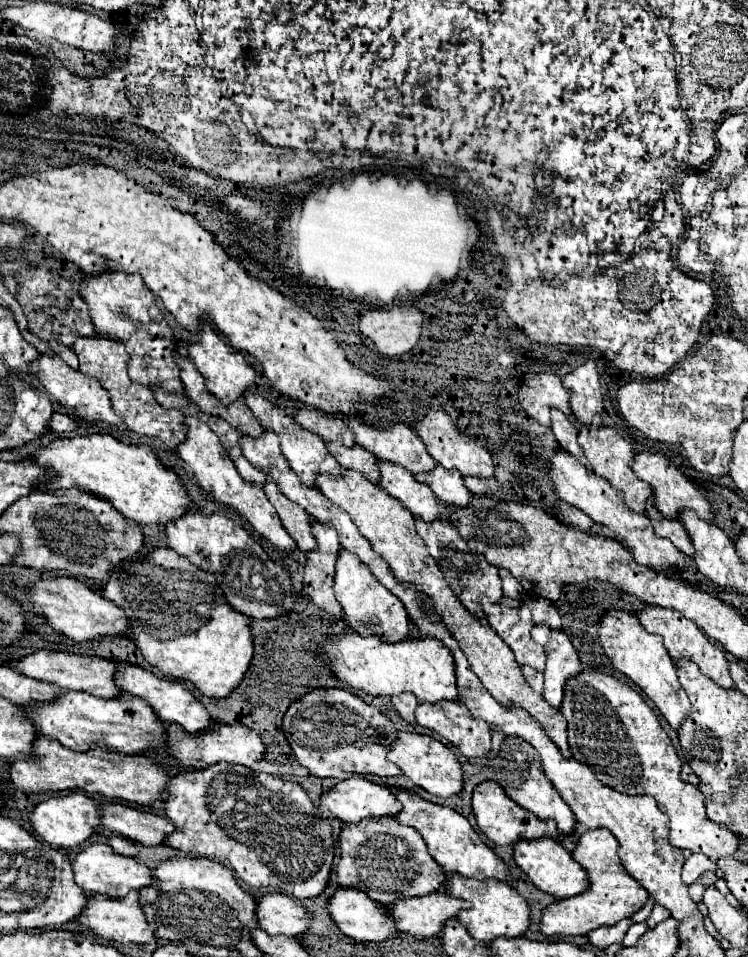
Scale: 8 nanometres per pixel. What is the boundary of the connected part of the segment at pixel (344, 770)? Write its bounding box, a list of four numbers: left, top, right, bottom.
[282,688,402,780]

